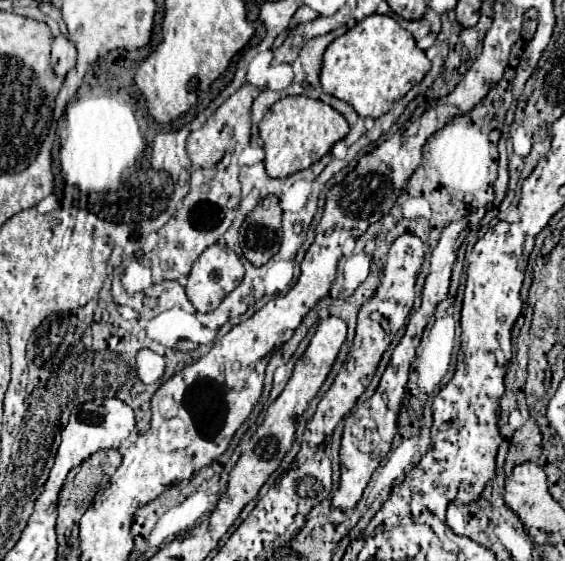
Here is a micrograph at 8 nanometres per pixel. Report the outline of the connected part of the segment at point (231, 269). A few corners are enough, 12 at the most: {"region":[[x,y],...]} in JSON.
{"region":[[224,243],[192,265],[186,295],[214,311],[244,279],[244,265]]}

